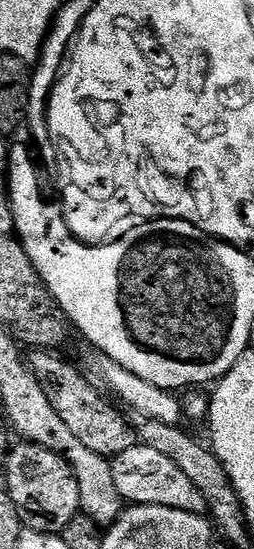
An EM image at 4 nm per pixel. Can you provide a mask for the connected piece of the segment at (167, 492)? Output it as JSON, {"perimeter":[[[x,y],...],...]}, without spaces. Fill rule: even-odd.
{"perimeter":[[[145,445],[124,449],[124,453],[113,456],[110,468],[116,489],[120,489],[120,497],[127,504],[164,505],[199,513],[207,510],[206,500],[198,492],[196,485],[192,485],[187,475],[175,463],[168,461],[164,453],[156,453],[156,449]]]}

